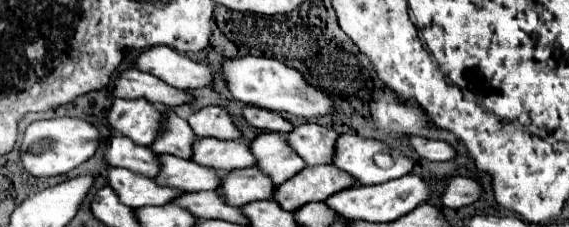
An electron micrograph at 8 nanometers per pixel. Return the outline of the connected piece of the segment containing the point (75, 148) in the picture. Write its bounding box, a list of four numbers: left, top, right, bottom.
[20,117,100,177]

